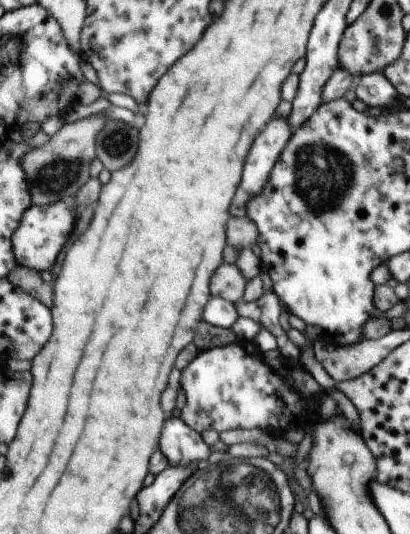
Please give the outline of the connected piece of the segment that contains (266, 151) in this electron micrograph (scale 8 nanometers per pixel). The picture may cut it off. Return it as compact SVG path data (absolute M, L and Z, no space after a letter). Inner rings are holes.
M275 117L275 123L271 123L271 127L267 127L259 139L255 139L255 147L251 147L251 159L247 159L247 167L243 167L243 187L239 187L239 195L235 195L235 207L229 207L231 215L246 215L245 203L262 190L272 163L275 163L291 133L287 121Z

